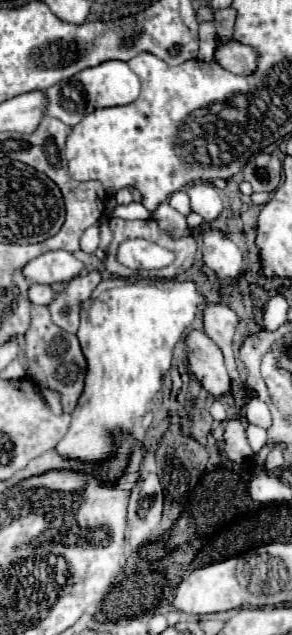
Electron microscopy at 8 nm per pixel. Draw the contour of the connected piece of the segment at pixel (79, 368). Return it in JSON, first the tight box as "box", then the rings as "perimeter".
{"box":[25,306,87,412],"perimeter":[[[33,306],[31,310],[31,326],[25,334],[25,368],[31,376],[35,376],[41,384],[47,384],[47,388],[55,388],[63,394],[63,410],[73,412],[77,406],[77,400],[83,394],[83,384],[87,376],[87,362],[81,352],[79,340],[75,334],[69,334],[61,330],[47,310],[47,306]]]}

